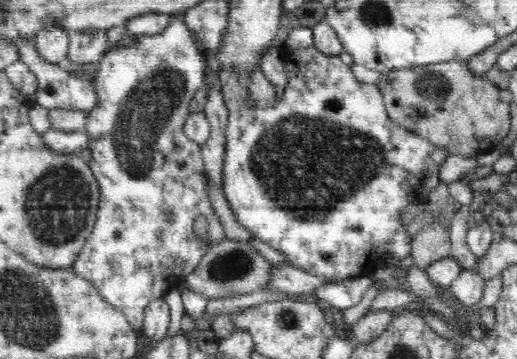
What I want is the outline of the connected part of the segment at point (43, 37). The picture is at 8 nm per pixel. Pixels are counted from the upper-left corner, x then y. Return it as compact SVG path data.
M49 24L36 38L37 53L51 63L59 64L68 56L70 32L57 24Z

